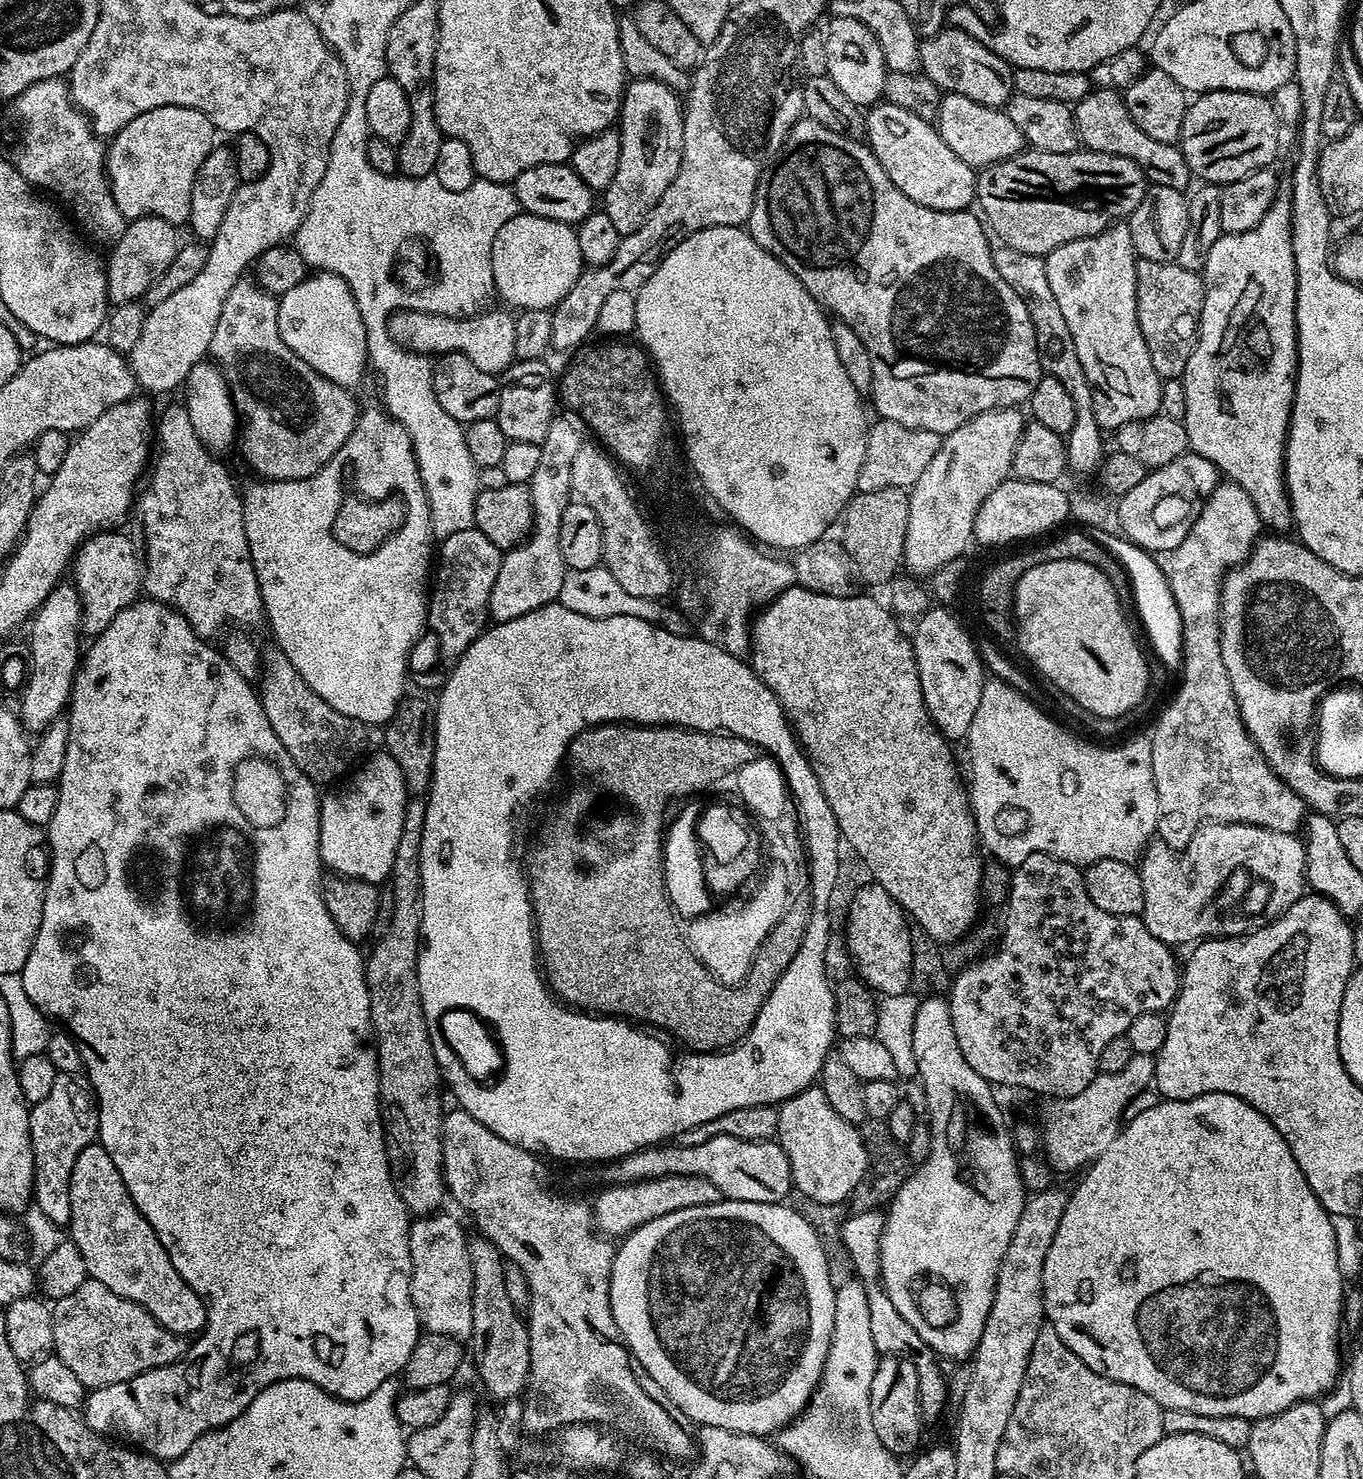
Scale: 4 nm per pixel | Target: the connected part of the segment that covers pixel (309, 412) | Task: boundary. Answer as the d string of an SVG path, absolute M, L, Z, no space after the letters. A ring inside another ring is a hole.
M241 278L238 282L234 282L234 290L230 290L230 294L226 294L226 302L222 302L222 315L218 317L218 326L214 326L214 338L210 342L208 350L216 367L224 375L224 381L228 383L228 391L232 394L232 402L236 406L237 413L243 416L244 412L245 418L248 419L248 429L244 432L244 456L248 459L249 464L256 468L257 477L265 480L305 480L310 478L314 473L325 468L330 462L330 458L334 458L334 454L338 454L338 450L346 442L346 438L350 438L350 434L356 429L358 407L356 408L356 400L352 397L353 393L342 387L341 384L330 382L330 378L318 374L318 370L314 370L309 364L302 362L302 358L298 358L298 354L294 354L294 350L290 350L290 346L286 346L286 342L280 337L278 330L277 297L260 287L255 279Z

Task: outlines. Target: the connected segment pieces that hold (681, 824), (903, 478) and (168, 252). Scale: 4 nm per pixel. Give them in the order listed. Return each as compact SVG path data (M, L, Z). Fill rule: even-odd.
M692 802L685 803L684 806L676 817L671 817L664 833L664 885L668 901L672 903L672 911L677 917L689 922L711 912L714 908L714 897L706 886L704 857L700 837L696 835L696 825L702 812L699 807L696 809Z
M877 419L869 427L866 458L858 474L858 489L862 492L883 488L911 489L922 478L922 470L930 466L930 458L938 454L941 437L930 430L914 430L902 422Z
M140 216L125 227L124 233L111 245L112 253L106 256L108 298L113 305L135 300L143 301L146 290L150 290L150 286L154 286L158 282L158 278L162 278L166 266L170 266L170 262L174 262L174 254L182 243L181 237L176 237L176 232L178 232L177 225L166 222L157 216Z

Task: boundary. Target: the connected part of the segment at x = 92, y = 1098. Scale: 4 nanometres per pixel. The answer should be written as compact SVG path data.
M61 1072L54 1078L50 1095L31 1105L30 1142L34 1150L34 1208L52 1224L67 1225L70 1218L70 1173L74 1161L100 1135L100 1107L96 1092L83 1075Z

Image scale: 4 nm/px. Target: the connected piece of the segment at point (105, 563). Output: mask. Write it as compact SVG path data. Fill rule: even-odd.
M101 530L88 537L80 546L74 558L74 583L80 595L80 607L82 609L82 632L85 637L95 638L114 622L114 618L126 606L130 606L142 592L142 560L138 555L138 548L131 544L120 530Z

